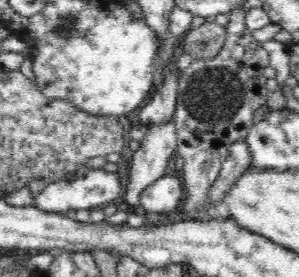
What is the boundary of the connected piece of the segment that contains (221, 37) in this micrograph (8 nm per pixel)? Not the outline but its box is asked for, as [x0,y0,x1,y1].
[181,22,226,61]

